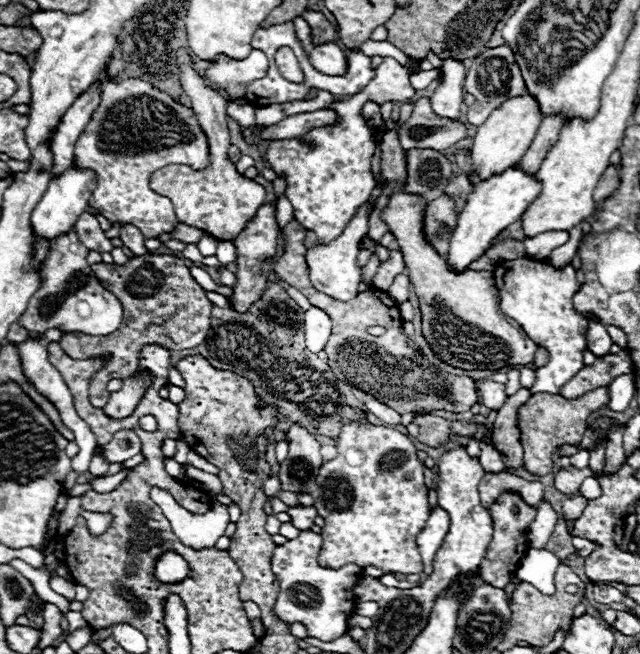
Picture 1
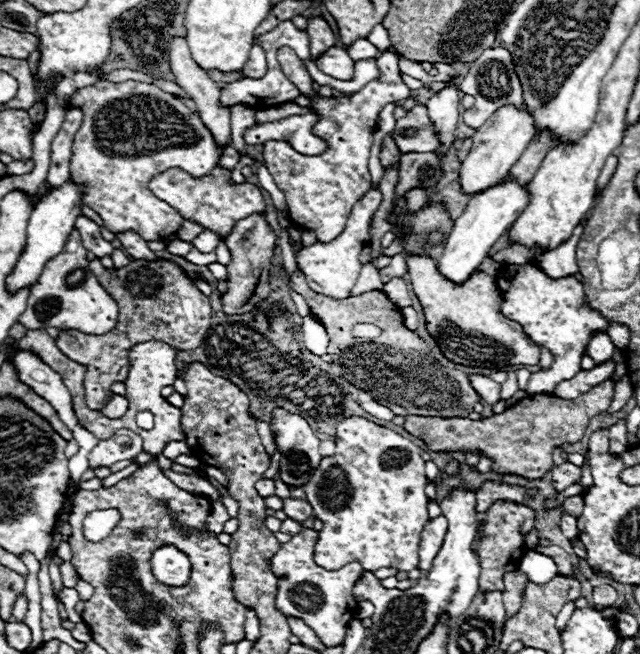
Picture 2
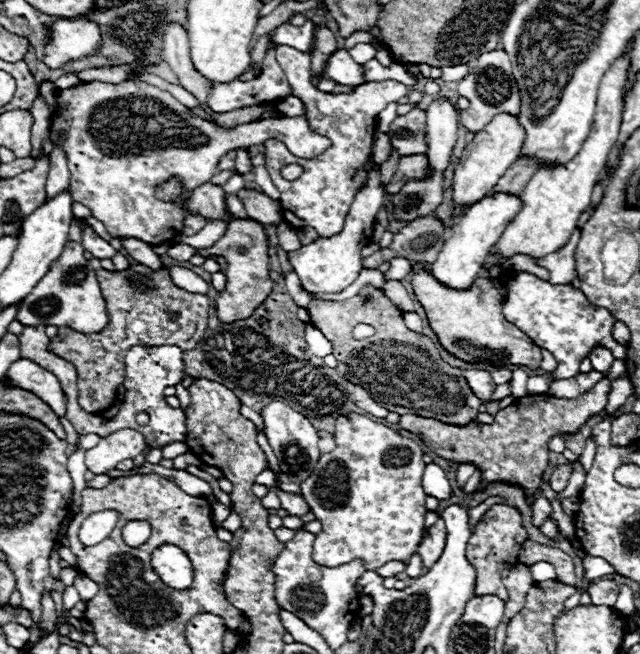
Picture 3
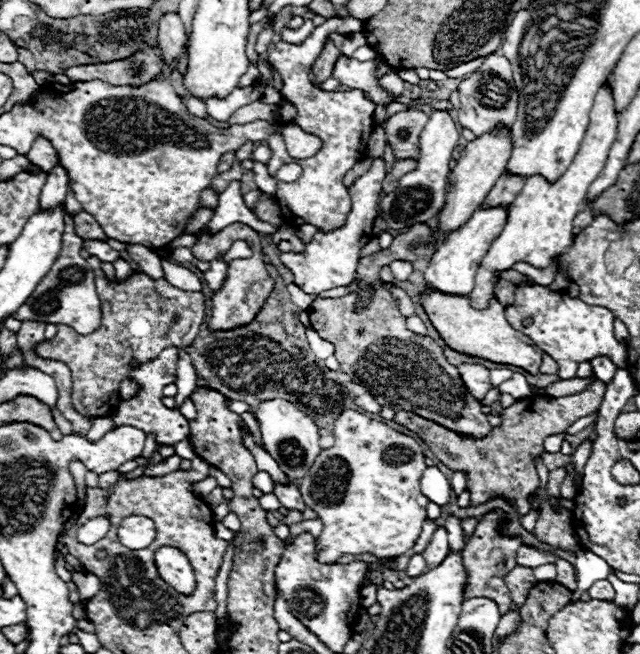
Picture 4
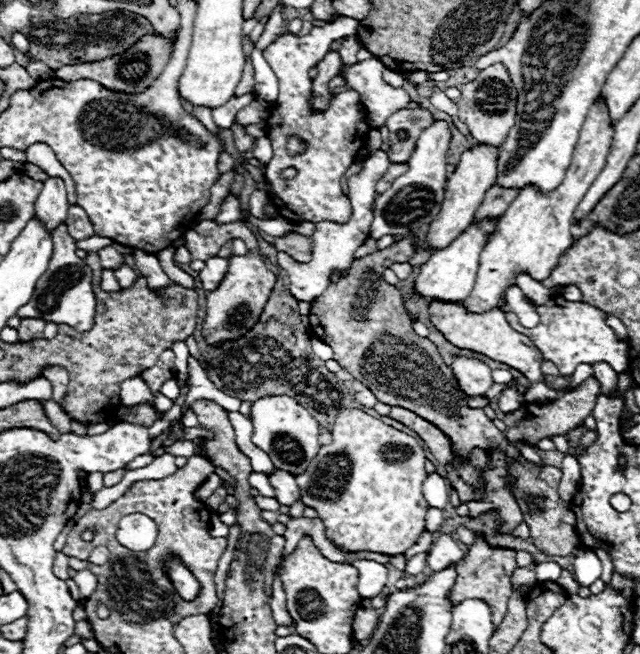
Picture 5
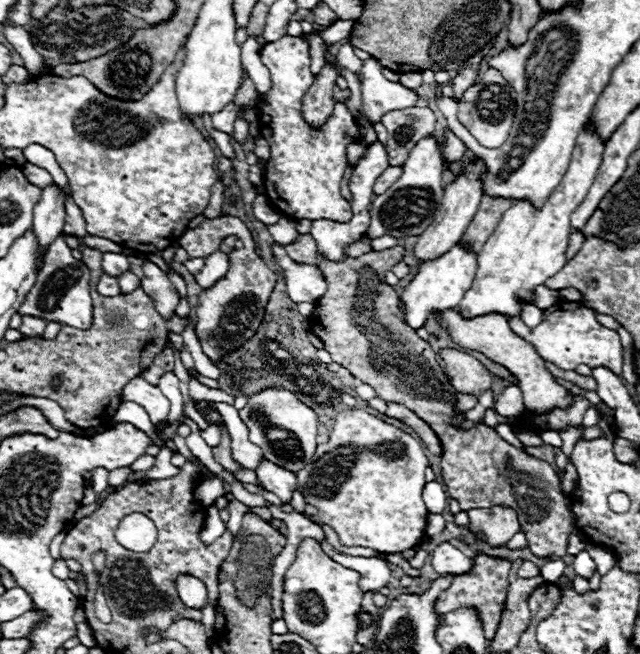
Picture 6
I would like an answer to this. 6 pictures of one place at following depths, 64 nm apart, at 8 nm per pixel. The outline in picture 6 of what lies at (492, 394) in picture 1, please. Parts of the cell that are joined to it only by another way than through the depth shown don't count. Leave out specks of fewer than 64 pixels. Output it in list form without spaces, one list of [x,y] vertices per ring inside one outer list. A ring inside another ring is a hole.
[[[442,348],[438,350],[438,356],[444,362],[444,370],[450,384],[458,392],[480,396],[484,390],[492,386],[492,374],[466,352],[454,348]]]

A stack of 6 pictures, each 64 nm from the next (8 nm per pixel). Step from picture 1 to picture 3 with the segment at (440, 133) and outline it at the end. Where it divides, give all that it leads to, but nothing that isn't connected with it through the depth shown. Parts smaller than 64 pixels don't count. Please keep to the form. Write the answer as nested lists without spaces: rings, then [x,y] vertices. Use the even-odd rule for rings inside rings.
[[[412,108],[408,114],[394,118],[388,136],[392,148],[400,156],[414,156],[426,152],[424,132],[426,132],[426,112],[420,108]]]

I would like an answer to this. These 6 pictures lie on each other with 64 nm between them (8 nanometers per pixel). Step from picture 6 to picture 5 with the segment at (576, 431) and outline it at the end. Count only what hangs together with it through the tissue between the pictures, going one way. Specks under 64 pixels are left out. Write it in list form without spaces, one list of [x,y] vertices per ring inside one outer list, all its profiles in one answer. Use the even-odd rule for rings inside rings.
[[[566,452],[564,454],[564,460],[562,460],[562,480],[560,480],[560,498],[570,502],[572,500],[572,494],[576,494],[578,490],[580,476],[580,466],[577,459]]]

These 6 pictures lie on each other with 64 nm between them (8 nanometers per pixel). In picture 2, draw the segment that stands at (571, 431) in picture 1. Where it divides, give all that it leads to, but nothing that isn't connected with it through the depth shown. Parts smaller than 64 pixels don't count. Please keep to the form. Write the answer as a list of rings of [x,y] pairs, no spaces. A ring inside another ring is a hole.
[[[602,382],[594,386],[590,392],[574,398],[564,400],[550,394],[536,394],[518,402],[518,406],[508,408],[502,414],[496,414],[486,420],[470,420],[470,418],[432,418],[432,416],[406,416],[404,430],[420,438],[430,450],[434,452],[478,452],[492,460],[492,472],[496,474],[516,474],[526,480],[543,477],[553,467],[552,452],[556,446],[564,442],[578,442],[588,426],[588,420],[600,412],[606,412],[614,396],[614,382]]]

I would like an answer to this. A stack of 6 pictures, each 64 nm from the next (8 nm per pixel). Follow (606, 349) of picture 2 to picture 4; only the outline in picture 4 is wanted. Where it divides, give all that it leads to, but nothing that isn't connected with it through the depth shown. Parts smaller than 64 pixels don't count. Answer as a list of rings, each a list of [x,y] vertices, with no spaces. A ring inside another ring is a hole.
[[[598,356],[598,358],[594,358],[594,362],[590,362],[590,364],[592,364],[592,370],[594,370],[594,376],[596,376],[598,380],[606,382],[606,386],[608,386],[608,384],[612,382],[614,374],[616,374],[616,366],[610,362],[610,358]]]

